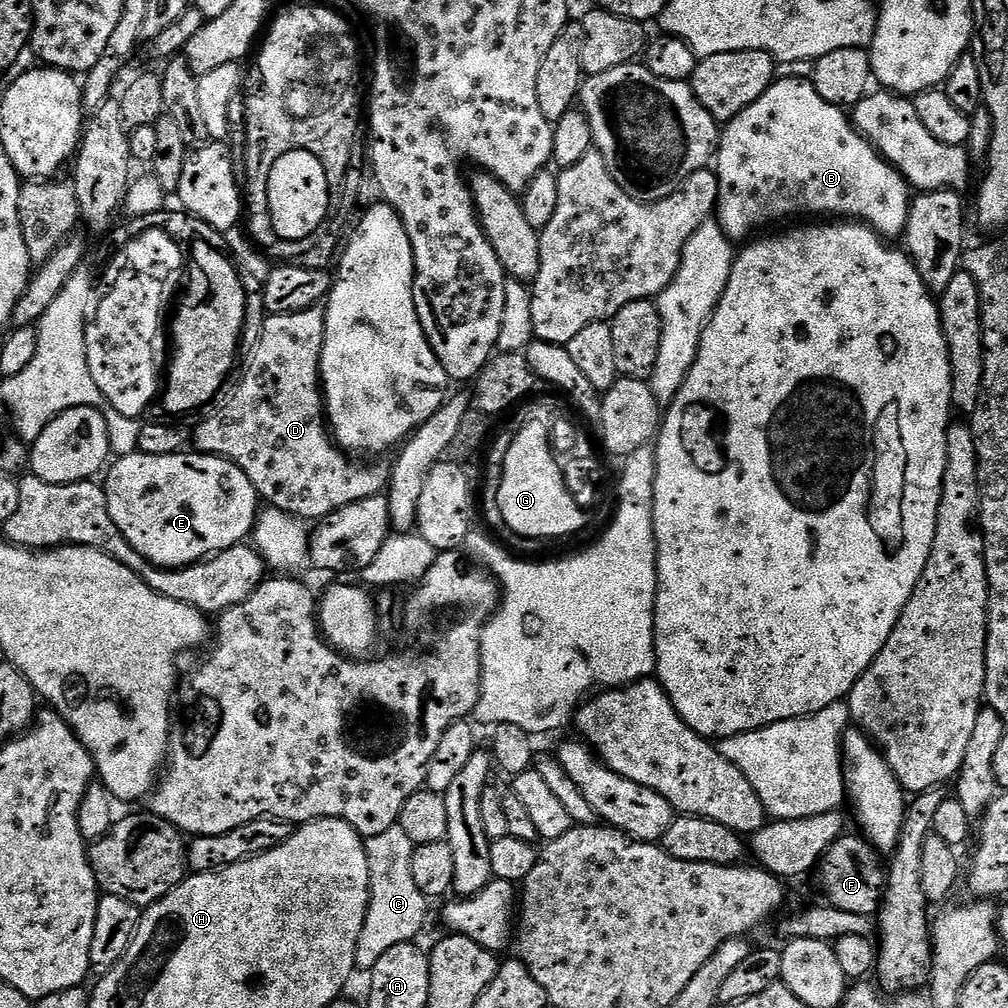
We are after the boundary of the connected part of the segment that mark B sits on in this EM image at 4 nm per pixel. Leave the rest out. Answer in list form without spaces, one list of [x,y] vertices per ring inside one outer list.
[[[777,79],[758,102],[750,102],[742,114],[727,121],[714,157],[714,171],[720,183],[718,222],[733,242],[747,241],[747,236],[767,220],[788,220],[791,216],[828,216],[824,218],[863,222],[885,238],[900,238],[914,199],[904,175],[858,131],[845,109],[826,102],[818,94],[811,79]]]

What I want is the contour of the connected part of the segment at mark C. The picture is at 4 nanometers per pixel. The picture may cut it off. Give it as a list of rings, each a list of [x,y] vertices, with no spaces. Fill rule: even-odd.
[[[395,824],[382,834],[367,837],[364,842],[366,866],[370,866],[370,902],[366,910],[366,922],[362,922],[362,934],[358,934],[358,950],[354,950],[356,967],[364,974],[371,973],[372,967],[386,950],[399,944],[411,944],[428,920],[429,897],[418,890],[410,861],[414,859],[416,845],[410,842],[402,826]]]

